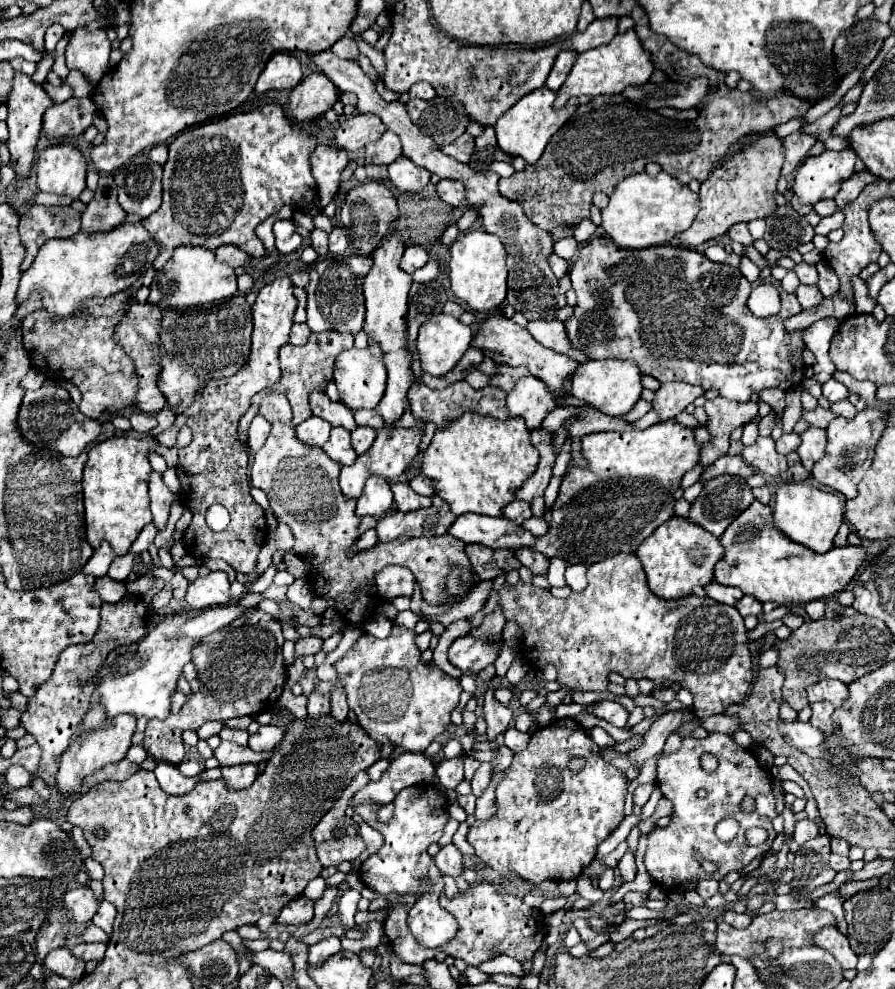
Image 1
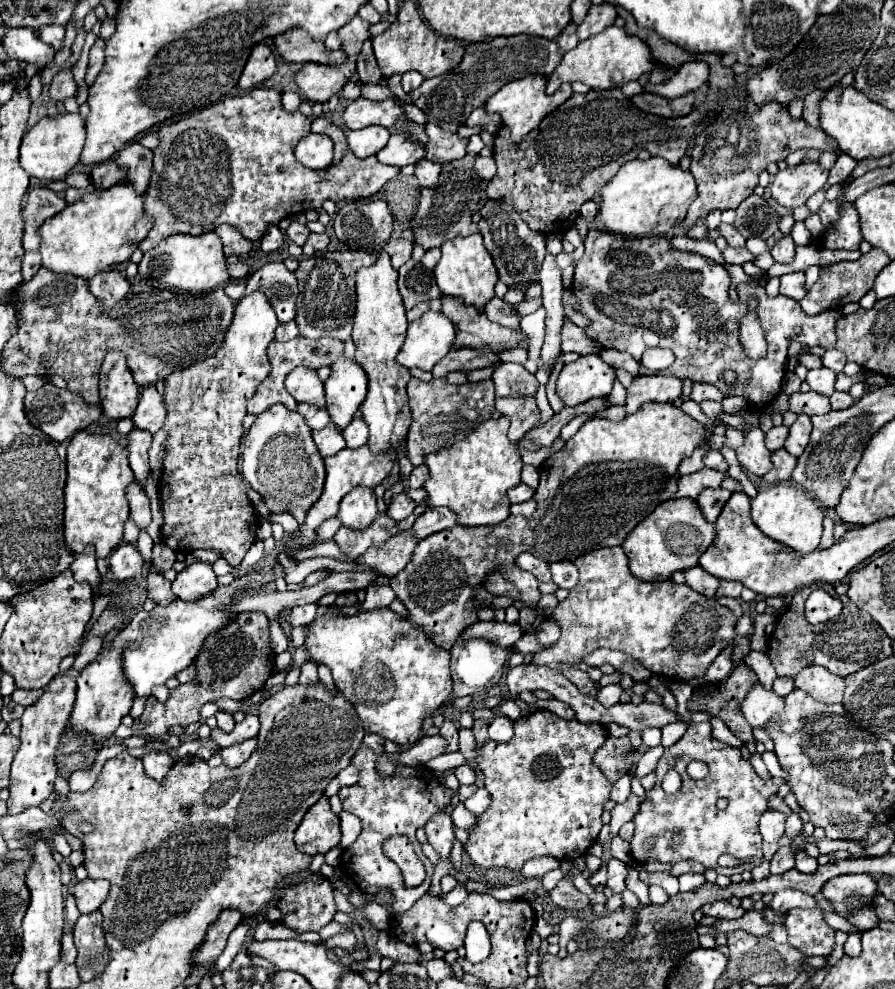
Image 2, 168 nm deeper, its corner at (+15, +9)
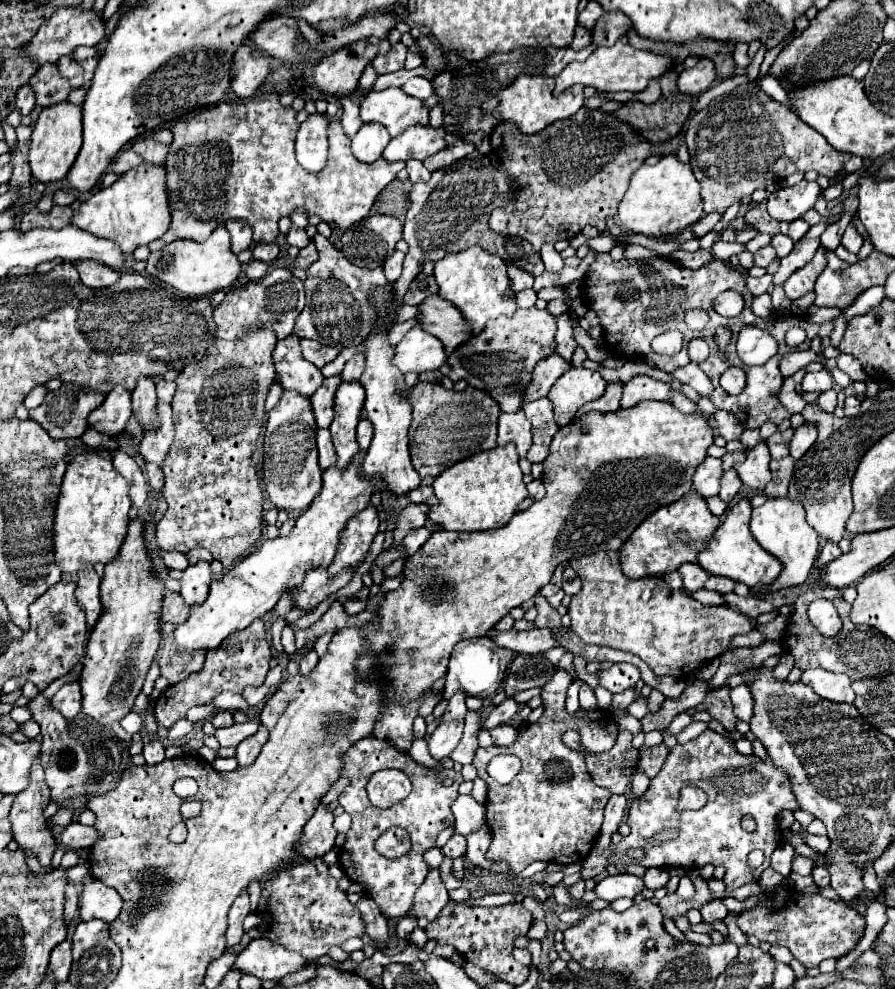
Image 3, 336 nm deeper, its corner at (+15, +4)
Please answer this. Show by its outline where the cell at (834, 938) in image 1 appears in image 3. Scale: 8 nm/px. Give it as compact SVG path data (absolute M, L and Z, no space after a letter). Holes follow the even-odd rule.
M768 867L760 875L758 883L766 895L766 905L756 905L754 909L744 911L738 917L736 923L744 933L754 935L760 941L790 949L790 953L808 969L820 965L820 961L828 957L840 957L854 949L856 941L864 935L864 917L860 913L840 901L836 903L822 895L800 895L794 889L779 891L777 888L783 888L780 879L782 875L776 873L772 867Z

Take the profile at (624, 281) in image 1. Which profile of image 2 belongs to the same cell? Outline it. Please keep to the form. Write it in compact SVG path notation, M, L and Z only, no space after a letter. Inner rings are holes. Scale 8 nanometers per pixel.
M590 230L584 246L586 252L576 266L572 288L580 298L582 314L592 322L586 334L594 342L618 344L602 348L628 352L638 362L646 348L670 348L676 360L666 370L672 370L672 376L710 382L718 386L724 396L742 396L754 410L764 410L778 396L786 376L784 364L792 340L808 348L822 346L826 350L836 344L834 316L838 320L840 310L808 316L792 298L768 298L762 284L738 286L740 304L732 304L728 300L730 276L726 268L706 256L674 250L666 238L624 240L622 236L612 236L612 232ZM692 296L696 296L696 300L692 300ZM752 296L758 300L756 312L768 340L768 356L762 360L748 358L738 340L738 324L748 312L748 300ZM796 326L804 328L800 336L794 334ZM728 368L736 370L738 386L724 382L722 372Z

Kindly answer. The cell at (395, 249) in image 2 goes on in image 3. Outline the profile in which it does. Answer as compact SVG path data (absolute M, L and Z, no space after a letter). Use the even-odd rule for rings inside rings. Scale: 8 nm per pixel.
M394 251L394 255L384 263L384 273L386 273L386 279L390 283L394 283L400 277L402 261L404 261L404 253L402 251Z

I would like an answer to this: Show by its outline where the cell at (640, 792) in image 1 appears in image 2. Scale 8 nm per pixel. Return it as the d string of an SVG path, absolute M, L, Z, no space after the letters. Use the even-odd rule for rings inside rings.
M622 776L614 786L612 786L612 792L610 792L610 800L614 802L626 802L628 794L630 794L630 780L632 776Z

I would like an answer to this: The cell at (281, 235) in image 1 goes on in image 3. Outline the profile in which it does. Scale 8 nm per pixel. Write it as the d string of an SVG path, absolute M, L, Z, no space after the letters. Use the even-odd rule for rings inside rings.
M258 243L254 249L252 249L252 255L254 259L258 261L264 261L264 263L270 263L278 257L280 253L280 247L276 243Z

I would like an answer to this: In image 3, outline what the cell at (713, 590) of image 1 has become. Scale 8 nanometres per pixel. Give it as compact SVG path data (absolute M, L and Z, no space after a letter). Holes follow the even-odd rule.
M692 563L692 565L680 565L678 573L682 575L682 581L684 581L684 589L688 593L694 593L698 589L704 587L704 583L708 581L708 573L704 569L700 569L698 563Z

